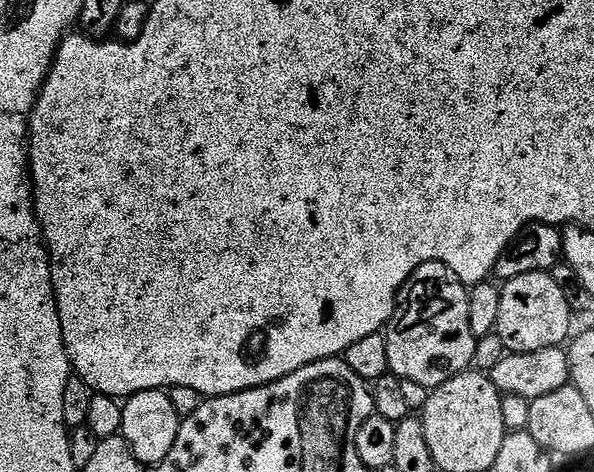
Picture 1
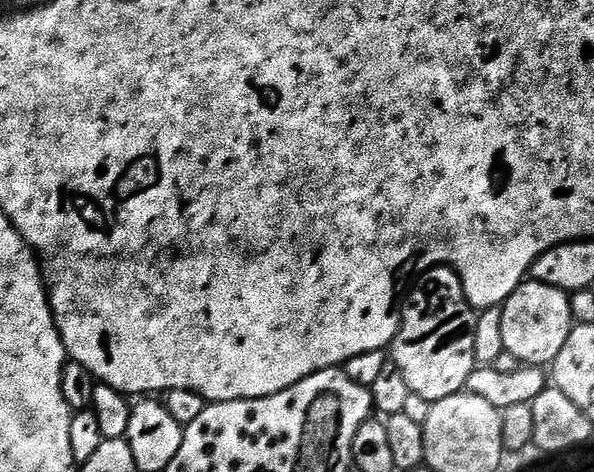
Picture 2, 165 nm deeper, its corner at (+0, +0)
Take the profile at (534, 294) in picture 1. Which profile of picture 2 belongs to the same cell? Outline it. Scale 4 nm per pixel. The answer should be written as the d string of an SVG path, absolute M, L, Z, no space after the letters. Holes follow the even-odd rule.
M531 278L505 298L501 307L504 350L524 366L550 366L558 358L574 327L569 293Z

